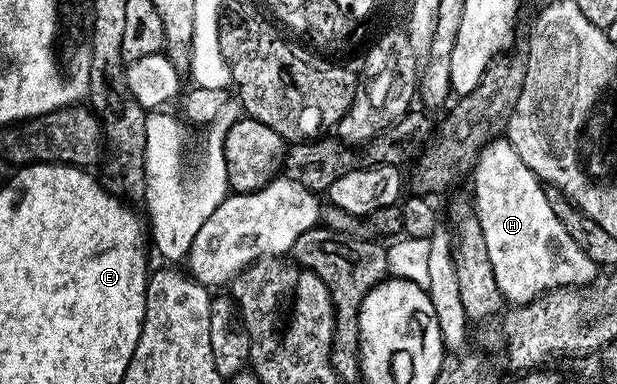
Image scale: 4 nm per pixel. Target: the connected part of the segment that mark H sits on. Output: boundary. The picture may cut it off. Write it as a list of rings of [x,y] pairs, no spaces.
[[[493,139],[489,141],[480,150],[476,160],[476,168],[470,174],[471,181],[472,189],[476,192],[476,197],[474,196],[476,214],[480,220],[482,235],[486,235],[486,251],[490,251],[490,267],[494,267],[494,279],[498,283],[500,294],[504,296],[505,302],[511,303],[513,306],[524,305],[527,301],[533,301],[535,297],[541,297],[543,293],[547,293],[550,289],[583,287],[591,285],[593,281],[597,280],[598,267],[594,263],[594,259],[590,259],[590,255],[586,255],[586,251],[582,251],[582,247],[578,247],[578,243],[574,243],[574,239],[570,239],[570,231],[566,231],[566,227],[562,227],[558,215],[554,215],[554,207],[552,206],[550,196],[548,197],[549,190],[545,188],[536,173],[530,171],[530,167],[526,167],[526,163],[522,163],[522,155],[518,155],[518,151],[514,151],[514,147],[510,142],[506,139]]]

